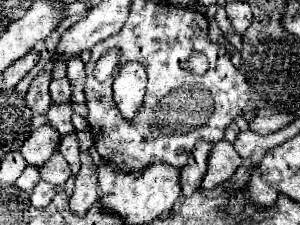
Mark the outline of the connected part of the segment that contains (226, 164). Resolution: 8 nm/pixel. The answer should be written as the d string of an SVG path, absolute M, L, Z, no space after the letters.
M228 140L216 142L208 156L208 170L202 180L202 188L210 190L210 188L224 184L236 172L236 168L240 164L242 164L242 158L234 150L232 142L228 142Z

